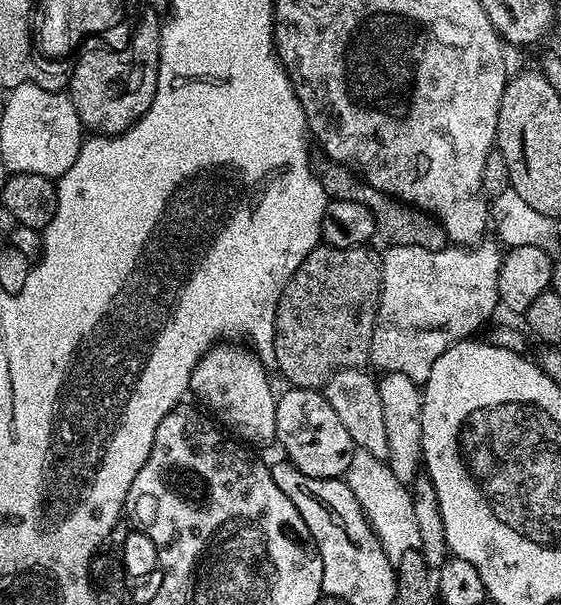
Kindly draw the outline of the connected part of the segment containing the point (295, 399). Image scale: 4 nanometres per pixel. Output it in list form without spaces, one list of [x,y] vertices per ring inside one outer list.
[[[294,387],[284,388],[284,393],[278,394],[275,406],[277,407],[277,431],[275,441],[283,444],[286,460],[295,465],[310,477],[334,477],[342,478],[346,474],[349,463],[353,460],[356,447],[353,439],[349,439],[349,431],[341,424],[341,419],[333,407],[329,407],[326,397],[322,392],[314,389],[297,389]]]

